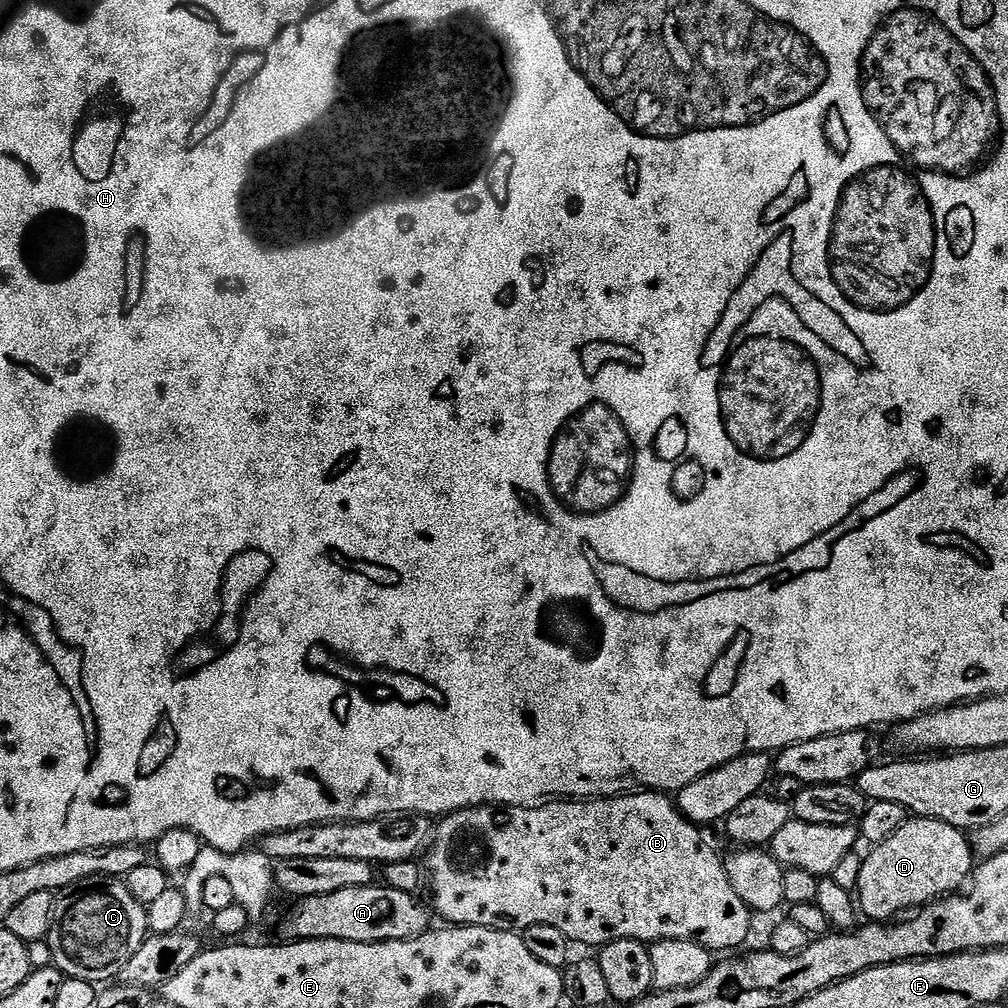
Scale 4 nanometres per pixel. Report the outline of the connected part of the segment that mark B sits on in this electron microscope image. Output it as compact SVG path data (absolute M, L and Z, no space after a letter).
M636 790L636 791L633 791L633 792L632 792L632 793L631 793L631 794L617 794L617 795L615 795L615 796L613 796L613 797L611 797L611 798L584 798L584 799L580 799L580 798L576 798L576 799L573 799L573 800L571 800L571 799L568 799L568 798L564 798L564 799L561 799L561 800L560 800L560 801L559 801L559 802L558 802L558 803L555 803L555 804L558 804L558 805L556 805L556 806L550 806L550 805L551 805L551 804L548 804L548 805L545 805L545 806L525 806L525 807L523 807L523 808L504 808L504 809L503 809L503 810L501 810L501 809L500 809L500 808L499 808L499 807L496 807L496 806L485 806L485 807L482 807L482 808L464 808L464 809L462 809L462 810L461 810L461 811L460 811L460 812L449 812L449 813L448 813L448 815L447 815L447 816L445 816L445 817L443 817L443 819L441 819L441 820L440 820L440 821L439 821L439 823L437 823L437 824L436 824L436 825L435 825L435 828L434 828L434 839L433 839L433 841L432 841L432 843L431 843L431 845L430 845L430 849L429 849L429 852L428 852L428 853L427 853L427 856L428 856L428 855L429 855L429 856L428 856L428 860L427 860L427 859L426 859L426 871L427 871L427 873L428 873L428 875L429 875L429 877L430 877L430 889L431 889L431 888L432 888L432 904L433 904L433 905L432 905L432 904L431 904L431 907L432 907L432 908L433 908L433 909L434 909L434 912L435 912L435 908L434 908L434 907L436 907L436 912L437 912L437 914L438 914L438 915L440 915L440 916L441 916L441 918L442 918L442 919L444 919L444 920L441 920L441 921L444 921L444 922L447 922L447 923L448 923L448 924L449 924L449 925L452 925L452 926L467 926L467 927L469 927L469 928L493 928L493 929L494 929L494 930L502 930L502 931L503 931L503 932L518 932L518 933L521 933L521 934L523 934L523 933L524 933L524 932L525 932L525 930L526 930L526 929L528 929L528 928L529 928L529 927L530 927L530 926L538 926L538 925L539 925L539 924L545 924L545 925L546 925L546 926L554 926L554 927L555 927L555 928L557 928L557 930L562 930L562 934L566 934L566 935L567 935L567 936L568 936L568 939L569 939L569 941L572 941L572 942L575 942L575 943L576 943L576 940L577 940L577 942L578 942L578 943L580 943L580 944L589 944L589 946L590 946L590 947L592 947L592 948L593 948L593 950L599 950L599 949L601 949L601 948L603 948L603 947L604 947L604 945L605 945L605 944L608 944L608 943L610 943L610 942L611 942L611 940L621 940L621 939L622 939L622 938L630 938L630 939L631 939L631 940L643 940L643 941L645 941L645 942L655 942L655 941L658 941L658 940L695 940L695 941L696 941L696 943L697 943L697 944L701 944L701 945L702 945L702 946L703 946L703 948L706 948L706 949L709 949L709 950L711 950L711 951L712 951L712 952L713 952L713 953L716 953L716 954L719 954L719 952L720 952L720 951L722 951L722 950L723 950L723 948L736 948L736 947L738 947L738 946L739 946L739 944L740 944L740 943L742 943L742 942L743 942L743 940L744 940L744 939L746 939L746 938L747 938L747 936L748 936L748 931L750 931L750 930L751 930L751 928L752 928L752 919L754 919L754 916L753 916L753 913L752 913L752 912L751 912L751 911L750 911L750 910L749 910L749 908L747 908L747 906L745 906L745 905L744 905L744 903L743 903L743 902L742 902L742 898L738 898L738 894L737 894L737 893L736 893L736 891L735 891L735 890L734 890L734 886L730 886L730 878L729 878L729 877L728 877L728 875L727 875L727 874L726 874L726 870L725 870L725 869L724 869L724 860L723 860L723 859L721 859L721 857L719 857L719 858L718 858L718 857L716 857L716 852L715 852L715 850L714 850L714 849L712 849L712 848L711 848L711 846L710 846L710 845L708 845L708 844L707 844L707 842L706 842L706 841L704 841L704 836L703 836L703 834L702 834L702 833L700 833L700 832L703 832L703 831L701 831L701 829L700 829L700 828L699 828L699 827L697 827L697 825L695 825L695 824L693 824L693 823L692 823L692 821L690 821L690 820L687 820L687 818L685 818L685 816L683 816L683 814L682 814L682 813L681 813L681 812L680 812L680 810L679 810L679 808L677 808L677 807L676 807L676 805L675 805L675 803L673 803L673 801L672 801L672 800L671 800L671 799L669 799L669 797L668 797L668 796L667 796L667 795L665 795L665 793L663 793L663 792L649 792L649 791L647 791L647 790Z

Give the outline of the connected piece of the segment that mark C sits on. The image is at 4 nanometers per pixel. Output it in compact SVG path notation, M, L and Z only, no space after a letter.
M89 878L78 882L73 888L67 889L57 899L56 908L52 912L52 925L46 937L52 951L52 963L73 980L89 980L99 985L100 980L112 982L119 977L122 966L134 958L138 946L148 939L148 909L130 894L127 883L120 878Z

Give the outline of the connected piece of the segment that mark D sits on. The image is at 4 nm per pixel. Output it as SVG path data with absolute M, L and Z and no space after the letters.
M925 816L909 818L890 834L890 838L886 838L886 842L875 845L865 858L855 888L859 911L863 915L865 912L869 921L888 922L929 900L961 891L974 871L974 848L969 837L967 840L964 836L967 835L961 829L941 820Z

